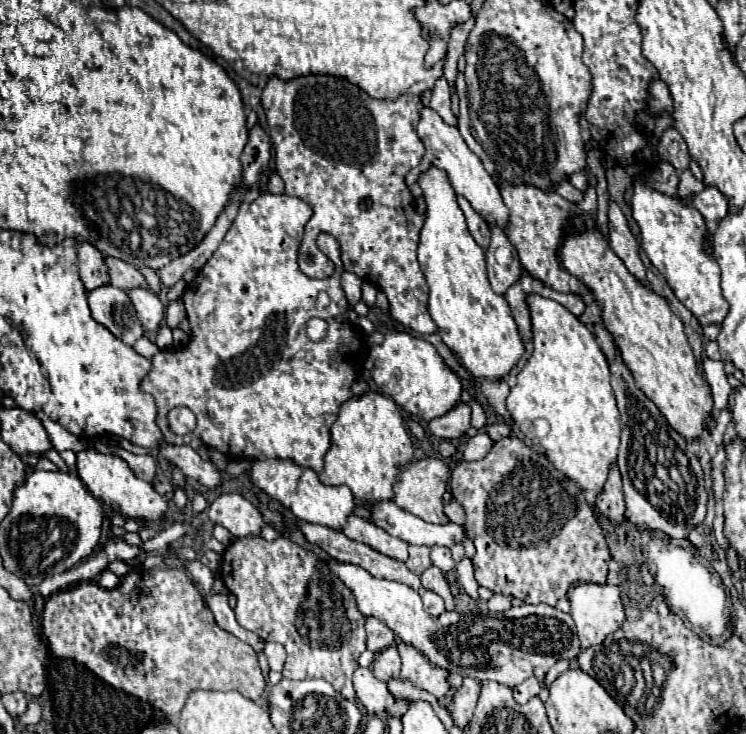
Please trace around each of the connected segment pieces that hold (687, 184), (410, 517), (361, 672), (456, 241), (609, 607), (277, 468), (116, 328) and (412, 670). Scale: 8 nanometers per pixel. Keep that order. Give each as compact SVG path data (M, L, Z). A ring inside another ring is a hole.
M686 170L686 172L682 172L680 174L680 182L678 182L678 196L694 196L694 194L698 194L698 192L702 192L706 186L700 182L700 180L696 180L694 176L692 176L692 172L690 170Z
M392 500L376 502L374 510L374 524L386 530L392 536L406 540L408 544L424 544L424 546L452 546L466 538L466 530L460 524L446 522L446 524L428 524L418 516L404 512Z
M358 668L354 672L354 690L358 702L364 704L368 714L382 716L394 704L394 696L388 692L386 684L374 678L370 668Z
M430 166L428 170L418 174L418 186L422 188L422 198L426 202L424 226L420 230L420 242L418 242L418 262L420 262L420 268L422 268L428 288L430 288L428 310L432 314L432 320L436 322L444 344L460 356L462 364L474 376L500 380L512 370L512 366L524 354L524 344L518 334L516 322L512 320L508 302L504 300L504 296L492 292L492 288L490 288L490 282L486 276L484 250L472 240L472 234L468 232L464 212L460 210L460 206L456 202L456 192L448 180L448 174L436 166Z
M578 584L568 592L568 600L572 606L572 618L578 628L582 650L600 644L608 634L616 632L624 622L624 608L620 600L620 588L610 584Z
M258 460L250 472L252 482L266 492L268 496L282 502L298 520L322 524L334 530L340 530L354 508L354 496L350 488L344 486L326 486L318 480L318 474L312 468L298 466L294 460Z
M104 284L88 292L88 304L94 320L104 324L116 338L124 340L126 344L132 346L144 334L130 296L124 290L112 284Z
M400 642L398 644L398 652L402 658L402 672L400 678L410 678L416 686L432 692L436 698L444 698L450 690L448 678L450 672L444 668L436 668L434 664L430 664L430 660L426 656L422 656L416 648Z

